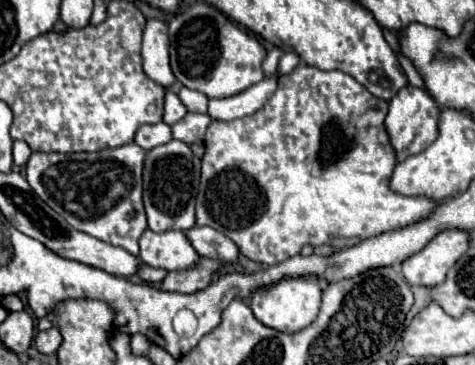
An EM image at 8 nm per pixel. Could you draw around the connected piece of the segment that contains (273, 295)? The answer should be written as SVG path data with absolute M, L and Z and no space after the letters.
M294 278L294 280L280 280L278 284L258 290L250 298L250 308L254 316L268 328L294 334L310 326L320 310L320 298L322 298L322 288L316 278Z

